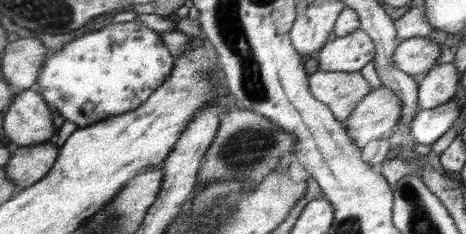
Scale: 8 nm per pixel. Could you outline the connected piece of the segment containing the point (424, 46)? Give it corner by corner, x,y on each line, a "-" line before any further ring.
414,37
399,42
391,61
400,71
416,77
434,68
441,52
437,42

